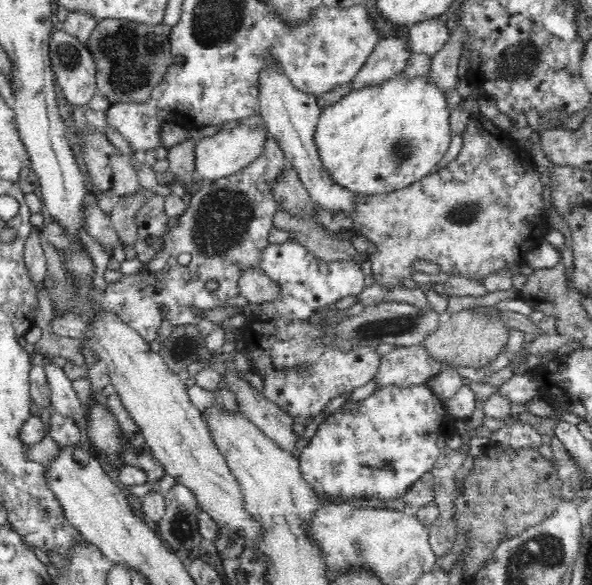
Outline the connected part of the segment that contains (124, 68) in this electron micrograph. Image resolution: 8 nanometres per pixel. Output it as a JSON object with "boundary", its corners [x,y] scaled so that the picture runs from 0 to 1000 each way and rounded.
{"boundary":[[[213,31],[171,32],[152,58],[149,70],[152,87],[162,103],[162,138],[167,159],[181,166],[188,178],[243,178],[250,174],[260,150],[267,149],[270,138],[277,135],[285,111],[297,104],[289,89],[287,56],[280,41],[260,46]]]}

